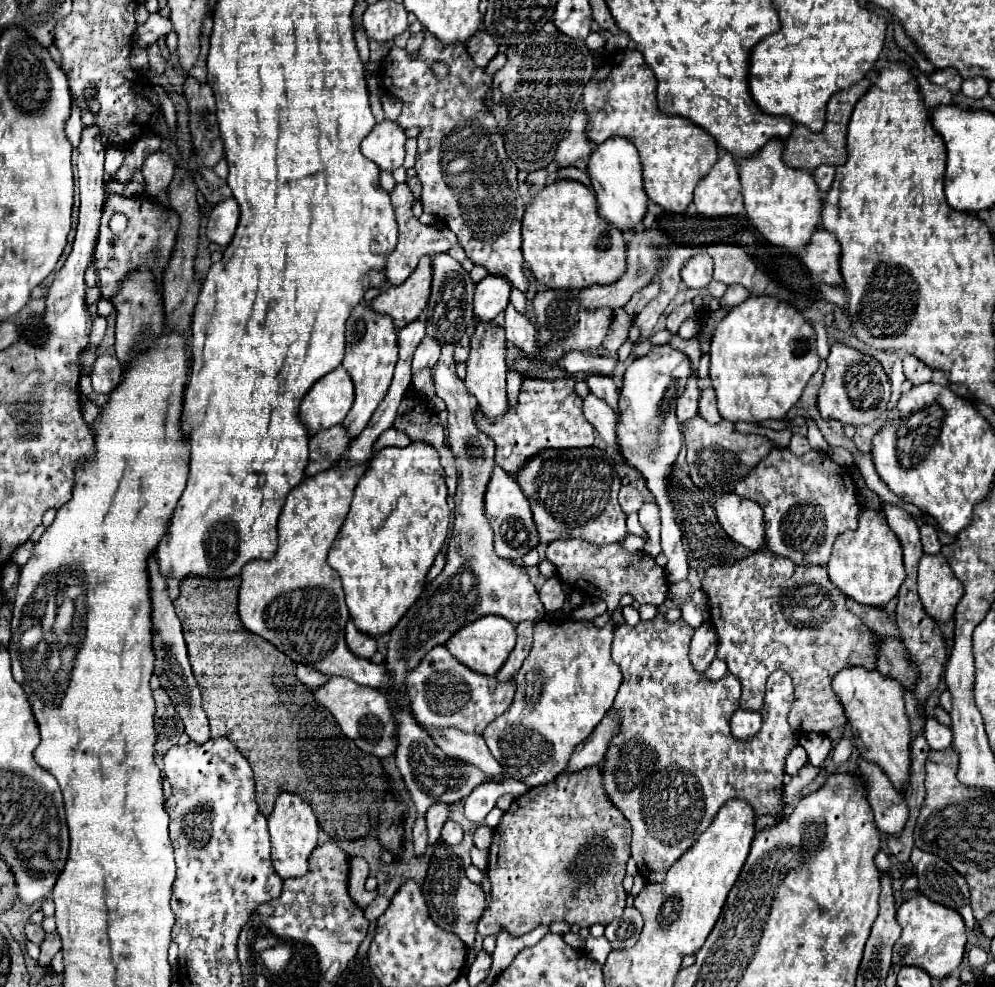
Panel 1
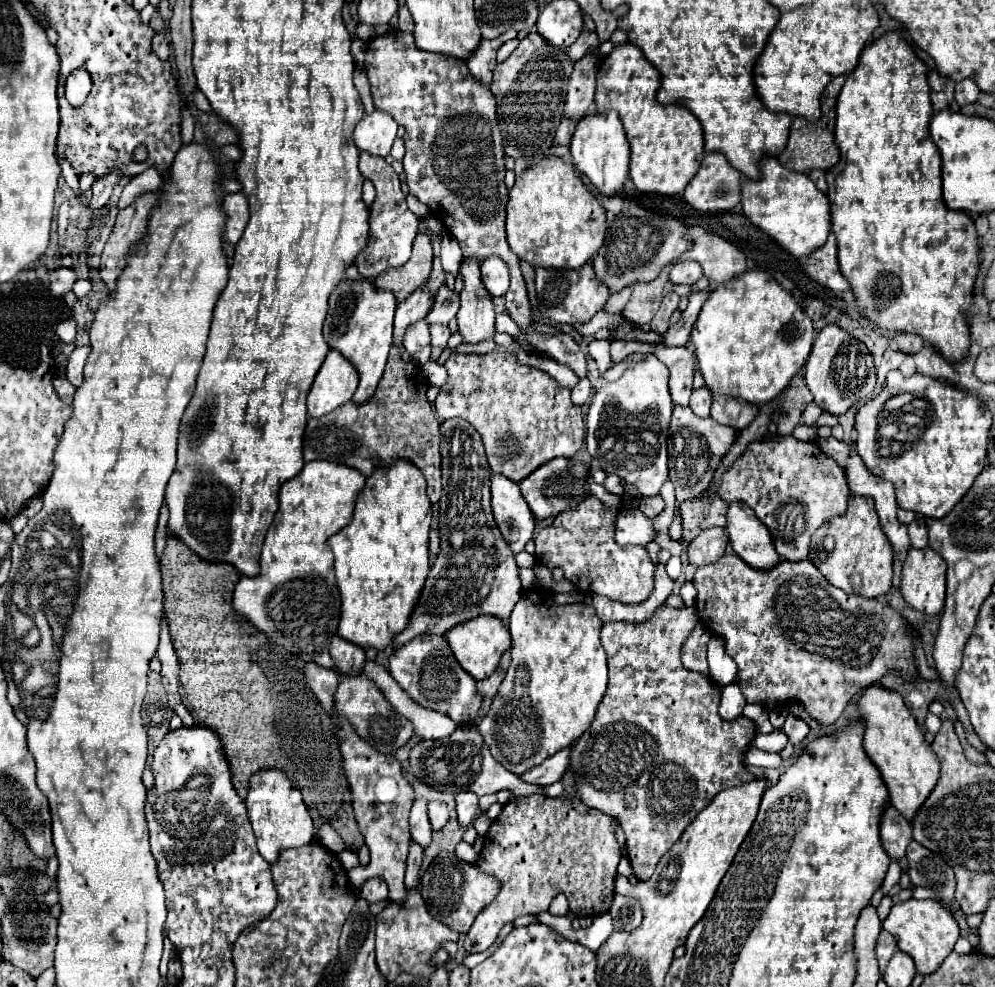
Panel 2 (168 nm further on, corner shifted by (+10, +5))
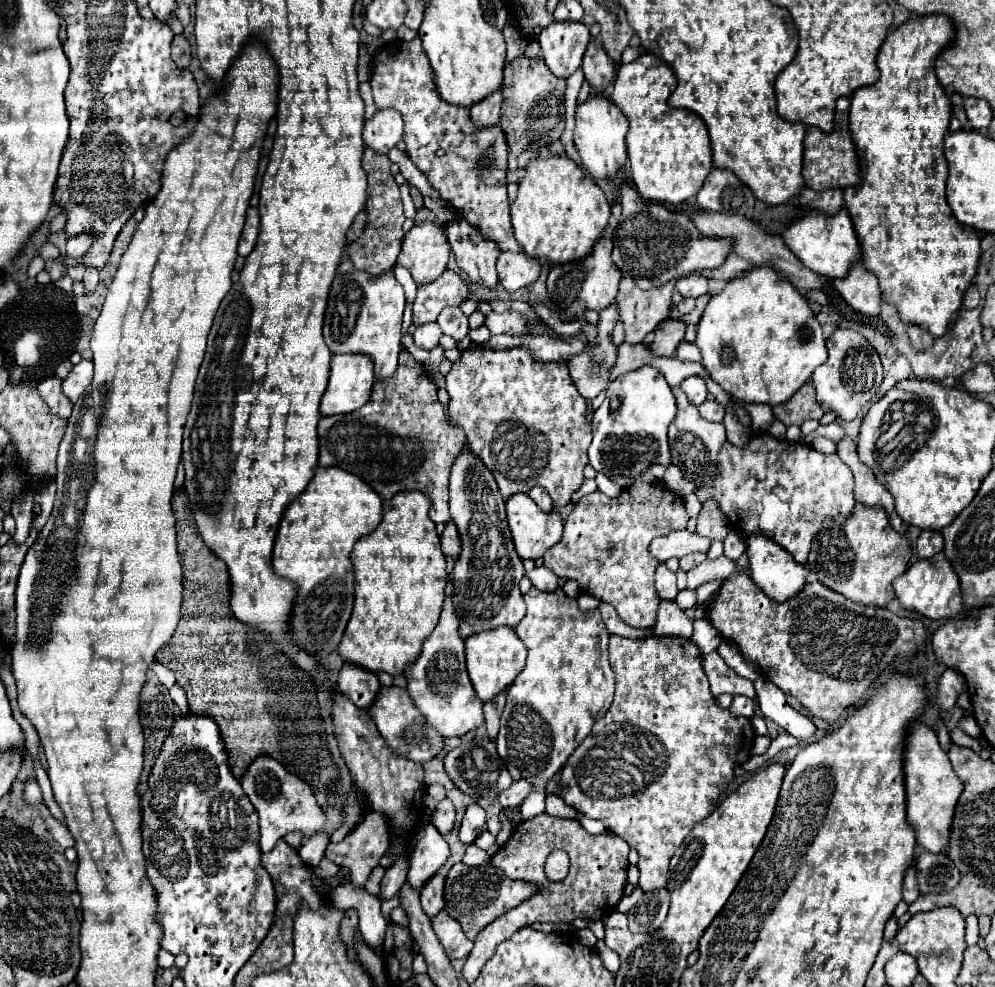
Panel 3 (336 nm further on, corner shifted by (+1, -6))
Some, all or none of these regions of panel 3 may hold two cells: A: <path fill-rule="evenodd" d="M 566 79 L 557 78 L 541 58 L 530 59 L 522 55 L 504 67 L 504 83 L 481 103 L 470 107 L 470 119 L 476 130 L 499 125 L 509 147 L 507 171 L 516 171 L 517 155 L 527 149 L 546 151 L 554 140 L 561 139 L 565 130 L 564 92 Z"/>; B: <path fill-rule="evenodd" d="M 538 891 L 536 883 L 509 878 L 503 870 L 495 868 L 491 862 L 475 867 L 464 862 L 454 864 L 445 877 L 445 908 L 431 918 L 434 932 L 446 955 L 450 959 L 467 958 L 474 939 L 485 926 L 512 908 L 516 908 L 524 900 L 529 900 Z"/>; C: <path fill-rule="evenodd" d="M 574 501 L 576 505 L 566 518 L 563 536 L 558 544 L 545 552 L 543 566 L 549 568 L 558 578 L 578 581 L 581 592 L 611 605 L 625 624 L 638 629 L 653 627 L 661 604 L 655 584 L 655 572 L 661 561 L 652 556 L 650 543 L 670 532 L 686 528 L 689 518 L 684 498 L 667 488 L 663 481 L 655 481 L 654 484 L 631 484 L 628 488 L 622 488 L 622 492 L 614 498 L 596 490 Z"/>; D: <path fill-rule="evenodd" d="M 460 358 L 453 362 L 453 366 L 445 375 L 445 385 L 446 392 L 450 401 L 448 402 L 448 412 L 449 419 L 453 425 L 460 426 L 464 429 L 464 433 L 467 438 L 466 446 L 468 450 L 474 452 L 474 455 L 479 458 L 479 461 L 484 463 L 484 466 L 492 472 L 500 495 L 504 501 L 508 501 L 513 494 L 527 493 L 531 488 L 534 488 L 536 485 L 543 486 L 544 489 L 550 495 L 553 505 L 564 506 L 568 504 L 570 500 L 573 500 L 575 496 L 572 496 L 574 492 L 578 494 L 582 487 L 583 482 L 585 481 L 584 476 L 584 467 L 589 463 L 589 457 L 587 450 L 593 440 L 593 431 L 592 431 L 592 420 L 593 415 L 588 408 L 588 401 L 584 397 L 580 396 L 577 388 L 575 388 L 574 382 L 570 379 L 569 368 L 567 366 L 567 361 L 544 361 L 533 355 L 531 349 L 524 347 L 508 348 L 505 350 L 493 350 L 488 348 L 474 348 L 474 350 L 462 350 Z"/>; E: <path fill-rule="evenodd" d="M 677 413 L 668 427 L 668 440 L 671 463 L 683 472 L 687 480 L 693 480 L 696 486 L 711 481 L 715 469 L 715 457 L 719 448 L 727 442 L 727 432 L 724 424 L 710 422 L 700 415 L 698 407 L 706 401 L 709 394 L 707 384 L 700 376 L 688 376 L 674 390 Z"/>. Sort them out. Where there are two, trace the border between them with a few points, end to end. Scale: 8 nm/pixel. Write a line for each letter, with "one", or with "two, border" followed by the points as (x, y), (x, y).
A: two, border (501, 89), (502, 99), (498, 116), (499, 124)
B: two, border (443, 911), (459, 921), (465, 935), (472, 941)
C: one
D: one
E: two, border (679, 386), (685, 396), (697, 407)

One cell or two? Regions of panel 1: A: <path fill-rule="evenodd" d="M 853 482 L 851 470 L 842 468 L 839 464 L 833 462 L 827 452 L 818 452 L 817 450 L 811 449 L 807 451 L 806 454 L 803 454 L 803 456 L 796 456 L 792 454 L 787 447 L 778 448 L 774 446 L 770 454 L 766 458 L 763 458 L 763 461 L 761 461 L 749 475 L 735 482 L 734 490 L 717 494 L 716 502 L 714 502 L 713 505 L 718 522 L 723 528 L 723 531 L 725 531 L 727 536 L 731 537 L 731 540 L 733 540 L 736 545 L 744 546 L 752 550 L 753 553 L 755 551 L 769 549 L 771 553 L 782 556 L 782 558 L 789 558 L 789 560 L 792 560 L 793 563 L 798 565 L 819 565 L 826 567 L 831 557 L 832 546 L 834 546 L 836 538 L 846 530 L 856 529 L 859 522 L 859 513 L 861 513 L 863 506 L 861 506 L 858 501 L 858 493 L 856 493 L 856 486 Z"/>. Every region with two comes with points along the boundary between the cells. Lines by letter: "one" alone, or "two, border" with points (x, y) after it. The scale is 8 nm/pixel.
A: two, border (732, 491), (743, 497), (753, 499), (762, 510), (766, 548)

